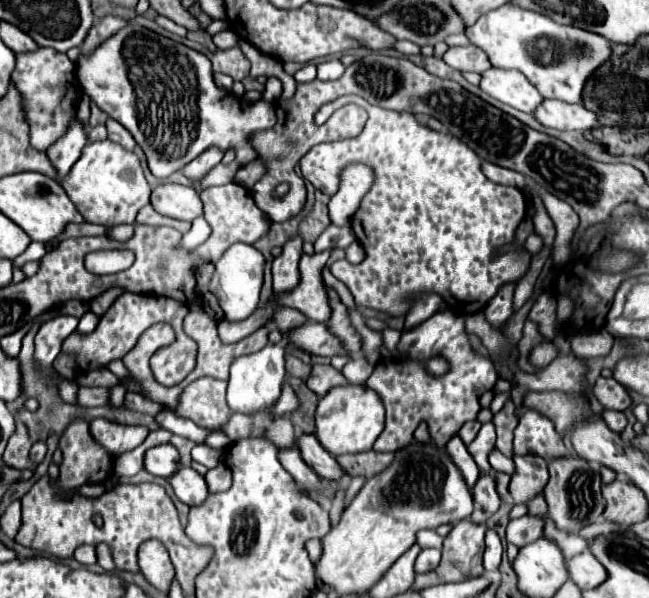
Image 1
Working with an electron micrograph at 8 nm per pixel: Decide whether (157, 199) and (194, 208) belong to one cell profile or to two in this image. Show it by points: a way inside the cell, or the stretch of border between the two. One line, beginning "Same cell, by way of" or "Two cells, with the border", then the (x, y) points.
Same cell, by way of (174, 201)

